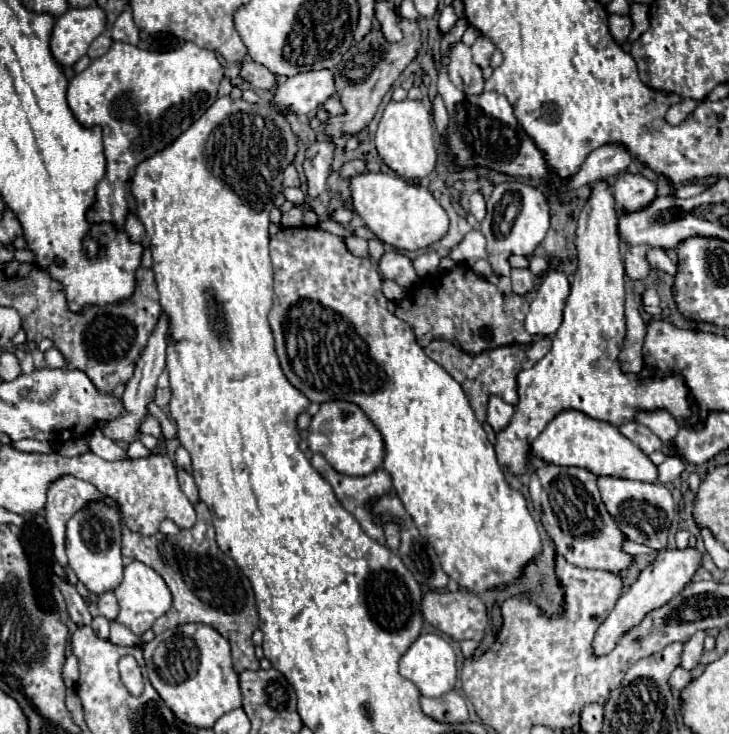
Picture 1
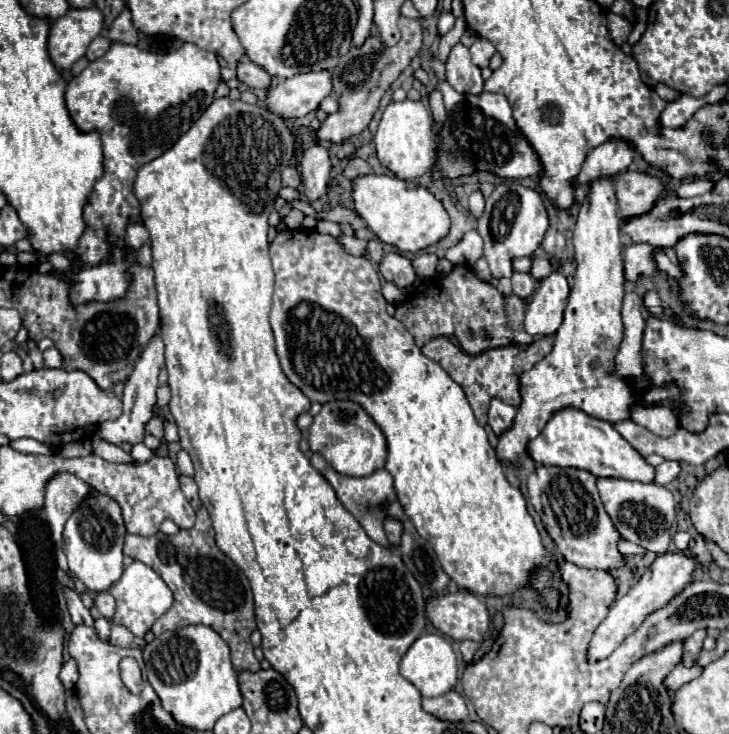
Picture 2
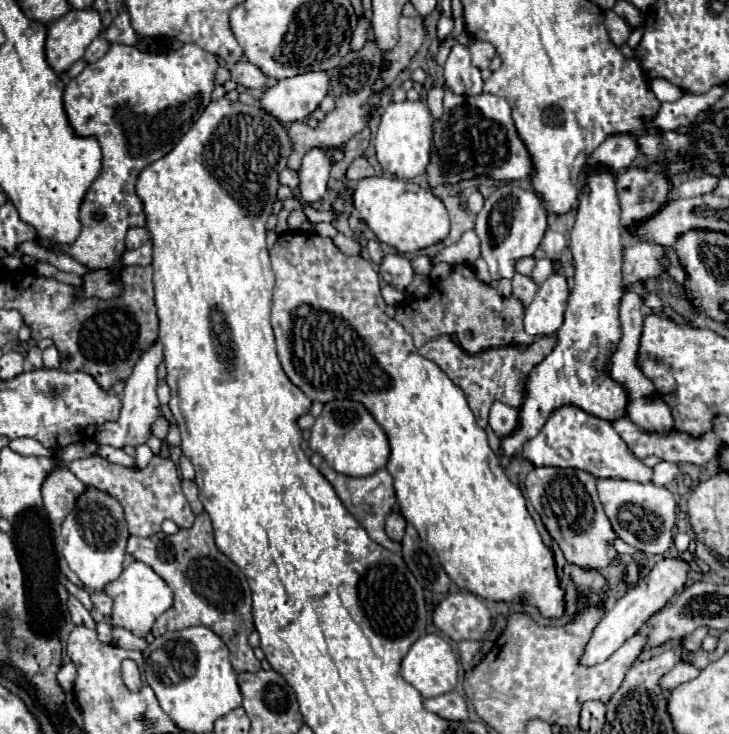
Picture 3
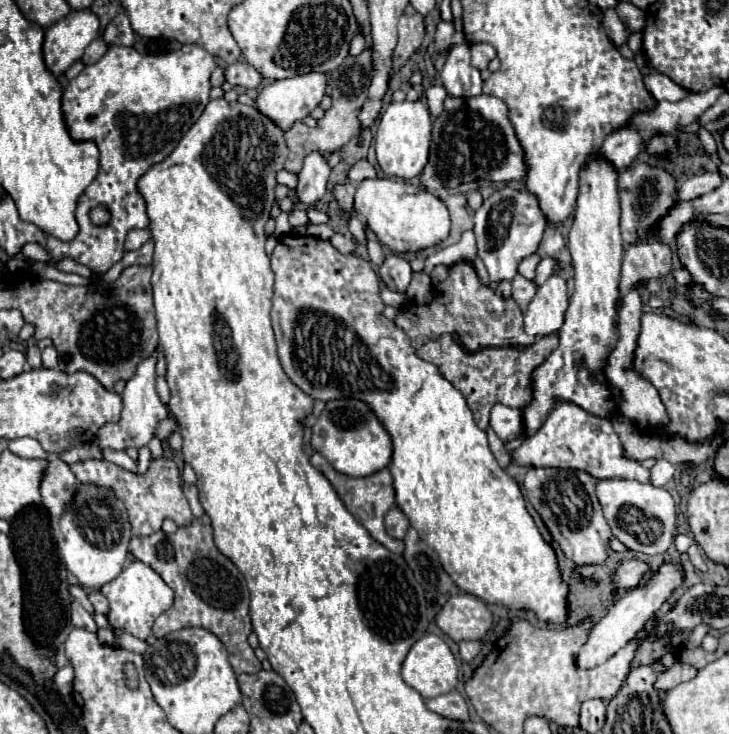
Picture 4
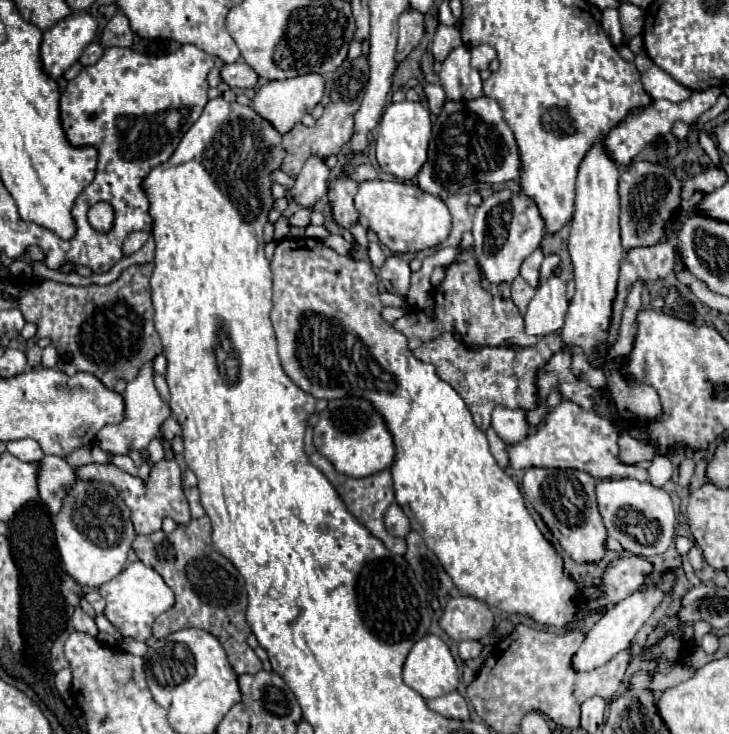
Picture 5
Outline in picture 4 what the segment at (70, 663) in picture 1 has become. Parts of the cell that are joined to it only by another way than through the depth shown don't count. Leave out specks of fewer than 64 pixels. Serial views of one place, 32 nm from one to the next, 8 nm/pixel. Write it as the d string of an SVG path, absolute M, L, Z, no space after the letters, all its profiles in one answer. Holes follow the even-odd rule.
M66 666L66 668L56 672L56 688L64 698L68 698L70 692L72 692L72 680L74 680L72 666Z

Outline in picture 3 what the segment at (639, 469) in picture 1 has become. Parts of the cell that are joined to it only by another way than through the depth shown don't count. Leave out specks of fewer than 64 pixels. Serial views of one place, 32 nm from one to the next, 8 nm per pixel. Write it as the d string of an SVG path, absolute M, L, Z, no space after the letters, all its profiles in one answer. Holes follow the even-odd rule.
M572 404L556 408L542 426L542 430L534 438L526 440L526 444L520 450L520 456L534 466L578 468L590 472L596 478L624 478L636 482L652 480L652 468L644 466L642 460L638 460L628 450L624 440L612 428L612 422L596 418Z

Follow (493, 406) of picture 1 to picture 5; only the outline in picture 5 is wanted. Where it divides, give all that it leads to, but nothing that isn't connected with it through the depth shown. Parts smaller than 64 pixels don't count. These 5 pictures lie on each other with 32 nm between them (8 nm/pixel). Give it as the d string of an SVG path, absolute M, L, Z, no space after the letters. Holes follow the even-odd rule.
M498 406L492 412L492 428L506 444L520 442L522 438L534 434L542 424L530 424L524 410L510 410Z

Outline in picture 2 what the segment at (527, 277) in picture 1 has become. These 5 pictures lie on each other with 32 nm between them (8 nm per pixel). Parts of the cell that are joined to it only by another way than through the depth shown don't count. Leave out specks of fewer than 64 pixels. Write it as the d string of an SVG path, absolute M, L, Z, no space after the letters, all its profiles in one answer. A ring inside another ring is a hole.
M522 272L512 274L512 290L518 298L530 302L530 298L534 296L536 286L538 286L538 282L530 274L522 274Z

